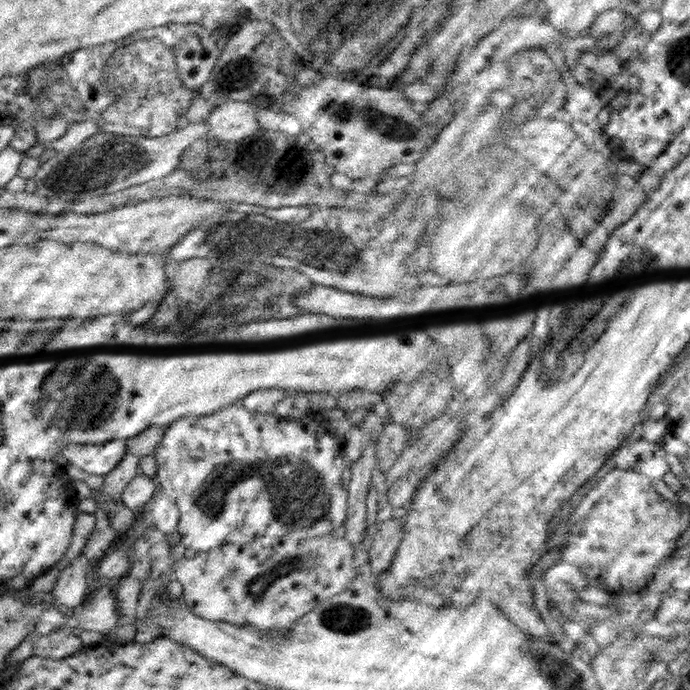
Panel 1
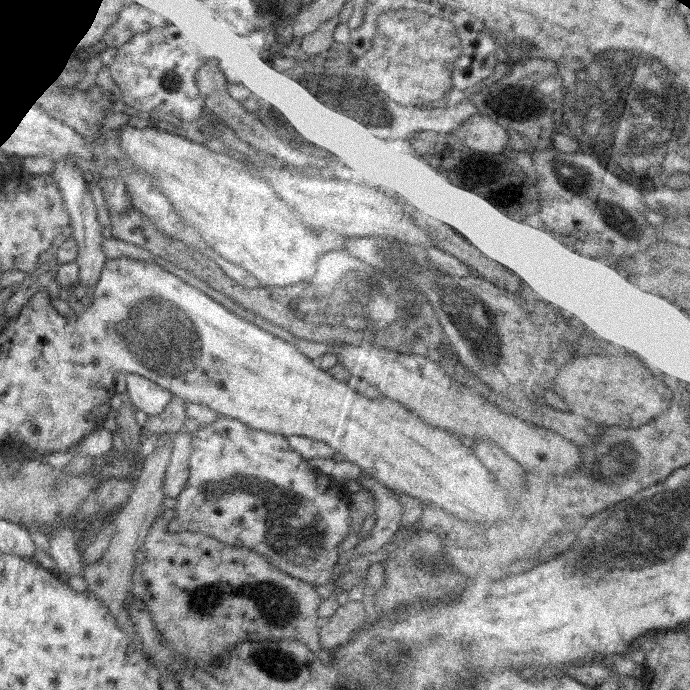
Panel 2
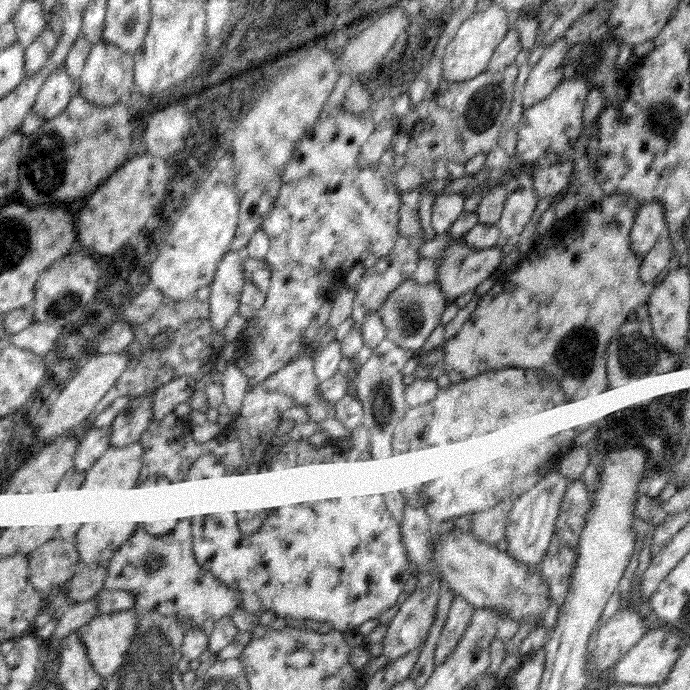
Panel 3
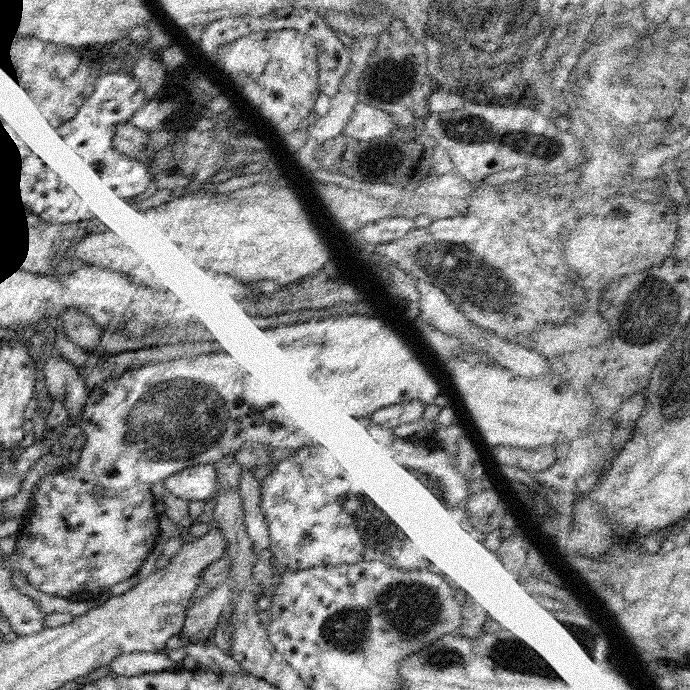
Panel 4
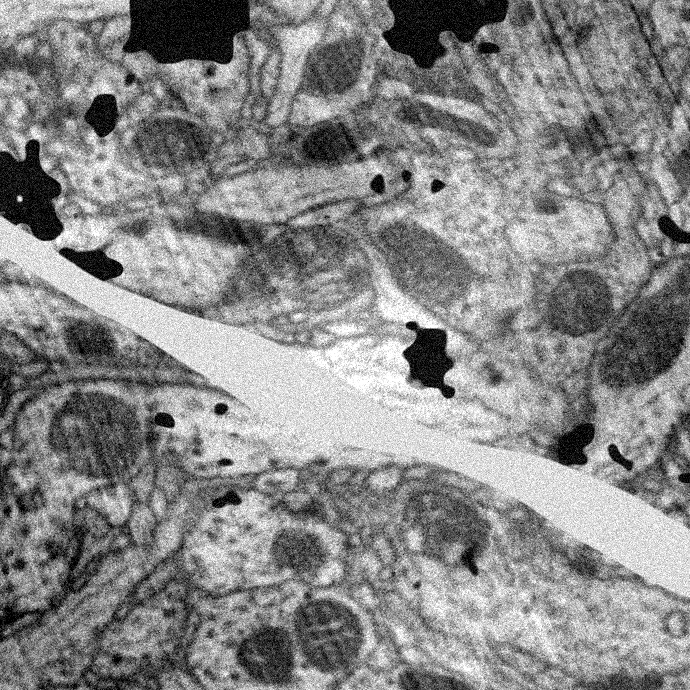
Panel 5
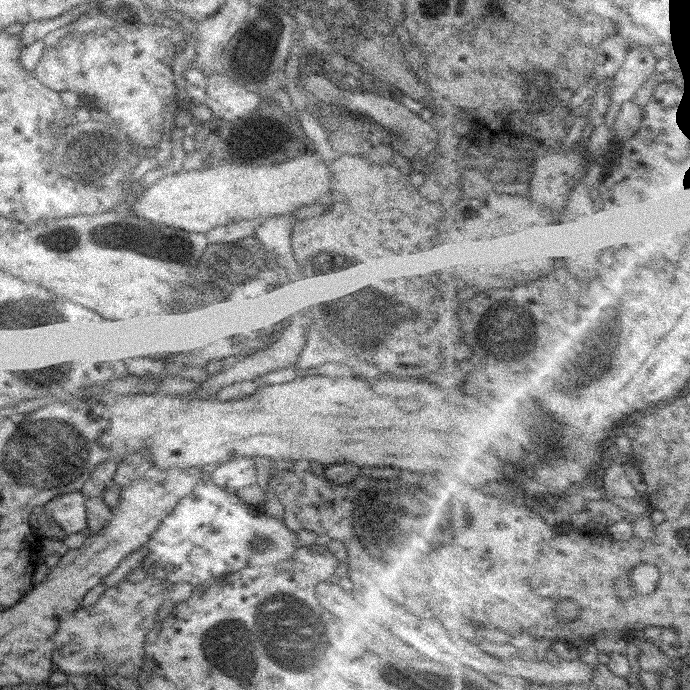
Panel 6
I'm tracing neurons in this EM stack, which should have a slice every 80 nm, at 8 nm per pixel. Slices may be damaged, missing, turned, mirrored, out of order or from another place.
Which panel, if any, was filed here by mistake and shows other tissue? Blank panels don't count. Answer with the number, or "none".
3

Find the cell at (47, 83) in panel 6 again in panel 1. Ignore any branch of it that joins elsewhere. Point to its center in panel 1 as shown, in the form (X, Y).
(148, 99)

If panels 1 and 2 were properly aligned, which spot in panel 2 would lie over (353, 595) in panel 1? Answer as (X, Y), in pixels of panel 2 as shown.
(290, 645)

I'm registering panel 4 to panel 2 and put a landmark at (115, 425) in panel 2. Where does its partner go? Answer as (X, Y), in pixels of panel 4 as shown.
(174, 529)

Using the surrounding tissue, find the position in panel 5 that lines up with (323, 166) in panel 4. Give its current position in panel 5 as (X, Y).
(264, 156)

